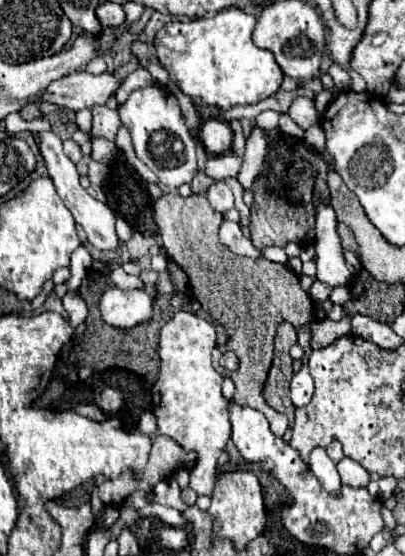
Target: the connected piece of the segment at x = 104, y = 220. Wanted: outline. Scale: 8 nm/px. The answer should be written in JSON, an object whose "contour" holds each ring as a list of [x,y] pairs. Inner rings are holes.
{"contour":[[[47,131],[47,133],[39,133],[41,135],[41,155],[47,163],[47,171],[55,183],[55,189],[59,193],[59,197],[65,201],[67,209],[73,213],[75,221],[85,229],[87,233],[87,239],[89,243],[99,249],[99,251],[113,251],[113,253],[119,253],[119,237],[115,233],[115,213],[101,201],[93,199],[81,185],[79,185],[79,173],[75,169],[75,165],[71,163],[71,159],[63,153],[63,147],[61,147],[61,139],[53,133],[53,131]]]}

